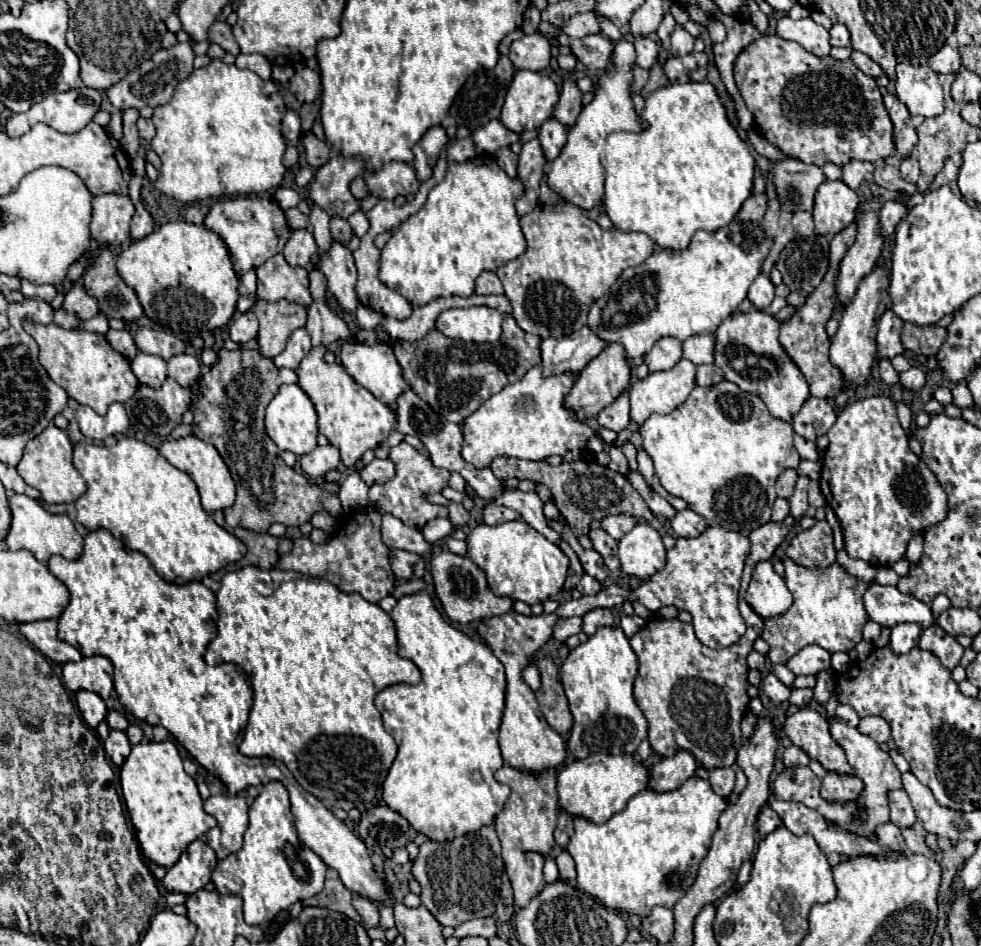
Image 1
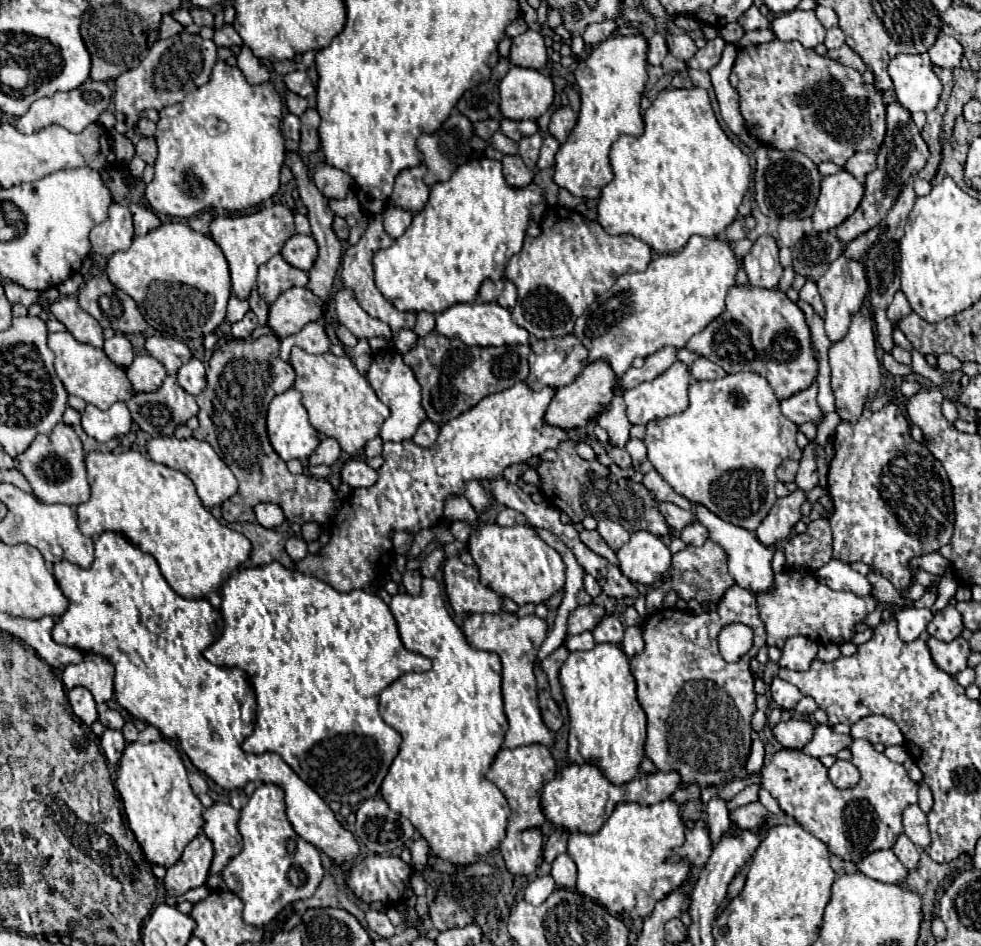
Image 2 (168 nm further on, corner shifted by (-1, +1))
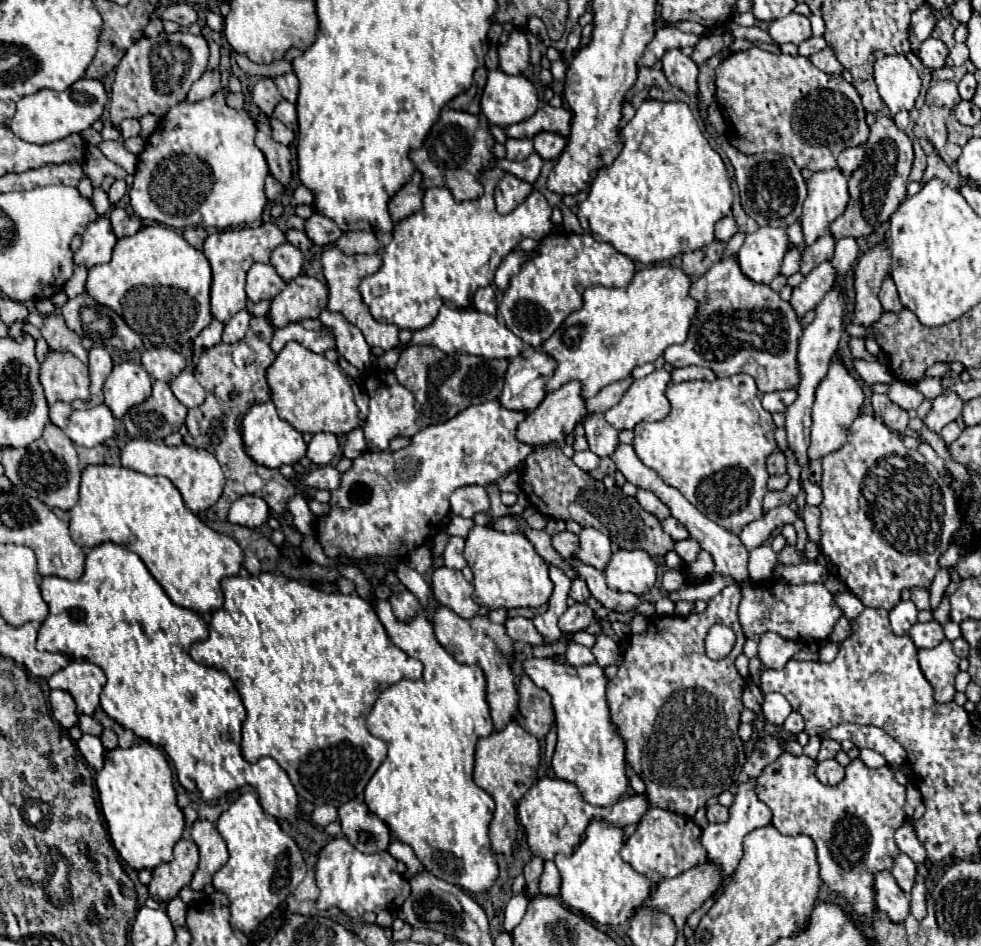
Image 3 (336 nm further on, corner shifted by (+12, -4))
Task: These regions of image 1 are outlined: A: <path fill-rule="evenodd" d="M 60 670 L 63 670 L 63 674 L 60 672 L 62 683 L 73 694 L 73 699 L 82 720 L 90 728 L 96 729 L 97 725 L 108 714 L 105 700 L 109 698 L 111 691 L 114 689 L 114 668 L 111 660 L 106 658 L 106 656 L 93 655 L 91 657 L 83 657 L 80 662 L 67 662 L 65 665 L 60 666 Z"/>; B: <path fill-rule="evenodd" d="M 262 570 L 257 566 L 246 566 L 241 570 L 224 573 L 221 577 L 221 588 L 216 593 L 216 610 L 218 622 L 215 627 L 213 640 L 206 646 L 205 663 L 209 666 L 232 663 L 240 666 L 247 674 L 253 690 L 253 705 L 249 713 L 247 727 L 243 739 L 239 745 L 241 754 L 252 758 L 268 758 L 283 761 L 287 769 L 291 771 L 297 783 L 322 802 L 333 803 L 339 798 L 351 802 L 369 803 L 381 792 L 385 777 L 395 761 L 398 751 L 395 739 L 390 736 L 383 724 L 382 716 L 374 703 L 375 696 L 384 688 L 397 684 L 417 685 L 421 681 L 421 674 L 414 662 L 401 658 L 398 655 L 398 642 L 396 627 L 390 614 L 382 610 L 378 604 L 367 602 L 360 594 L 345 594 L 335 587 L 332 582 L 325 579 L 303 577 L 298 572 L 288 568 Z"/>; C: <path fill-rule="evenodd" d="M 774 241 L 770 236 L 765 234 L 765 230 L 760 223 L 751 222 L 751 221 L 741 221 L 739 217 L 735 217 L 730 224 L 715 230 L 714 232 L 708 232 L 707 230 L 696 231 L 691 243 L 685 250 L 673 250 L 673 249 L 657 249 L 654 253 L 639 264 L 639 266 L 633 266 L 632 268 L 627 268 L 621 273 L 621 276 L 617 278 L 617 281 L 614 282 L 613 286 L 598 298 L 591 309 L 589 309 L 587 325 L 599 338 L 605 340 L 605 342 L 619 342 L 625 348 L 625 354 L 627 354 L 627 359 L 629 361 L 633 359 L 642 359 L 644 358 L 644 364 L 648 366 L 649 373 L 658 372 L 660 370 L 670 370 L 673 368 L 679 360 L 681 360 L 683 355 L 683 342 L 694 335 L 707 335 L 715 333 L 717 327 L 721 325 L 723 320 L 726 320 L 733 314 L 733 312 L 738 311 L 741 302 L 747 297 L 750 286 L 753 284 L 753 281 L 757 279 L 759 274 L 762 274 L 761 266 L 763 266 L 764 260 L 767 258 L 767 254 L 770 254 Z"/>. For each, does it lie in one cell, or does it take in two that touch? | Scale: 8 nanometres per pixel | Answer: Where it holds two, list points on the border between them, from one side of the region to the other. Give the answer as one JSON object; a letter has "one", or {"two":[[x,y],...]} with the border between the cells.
{"A":{"two":[[73,694],[79,689],[88,689],[94,691],[104,701]]},"B":"one","C":{"two":[[682,342],[676,337],[665,335],[642,357]]}}

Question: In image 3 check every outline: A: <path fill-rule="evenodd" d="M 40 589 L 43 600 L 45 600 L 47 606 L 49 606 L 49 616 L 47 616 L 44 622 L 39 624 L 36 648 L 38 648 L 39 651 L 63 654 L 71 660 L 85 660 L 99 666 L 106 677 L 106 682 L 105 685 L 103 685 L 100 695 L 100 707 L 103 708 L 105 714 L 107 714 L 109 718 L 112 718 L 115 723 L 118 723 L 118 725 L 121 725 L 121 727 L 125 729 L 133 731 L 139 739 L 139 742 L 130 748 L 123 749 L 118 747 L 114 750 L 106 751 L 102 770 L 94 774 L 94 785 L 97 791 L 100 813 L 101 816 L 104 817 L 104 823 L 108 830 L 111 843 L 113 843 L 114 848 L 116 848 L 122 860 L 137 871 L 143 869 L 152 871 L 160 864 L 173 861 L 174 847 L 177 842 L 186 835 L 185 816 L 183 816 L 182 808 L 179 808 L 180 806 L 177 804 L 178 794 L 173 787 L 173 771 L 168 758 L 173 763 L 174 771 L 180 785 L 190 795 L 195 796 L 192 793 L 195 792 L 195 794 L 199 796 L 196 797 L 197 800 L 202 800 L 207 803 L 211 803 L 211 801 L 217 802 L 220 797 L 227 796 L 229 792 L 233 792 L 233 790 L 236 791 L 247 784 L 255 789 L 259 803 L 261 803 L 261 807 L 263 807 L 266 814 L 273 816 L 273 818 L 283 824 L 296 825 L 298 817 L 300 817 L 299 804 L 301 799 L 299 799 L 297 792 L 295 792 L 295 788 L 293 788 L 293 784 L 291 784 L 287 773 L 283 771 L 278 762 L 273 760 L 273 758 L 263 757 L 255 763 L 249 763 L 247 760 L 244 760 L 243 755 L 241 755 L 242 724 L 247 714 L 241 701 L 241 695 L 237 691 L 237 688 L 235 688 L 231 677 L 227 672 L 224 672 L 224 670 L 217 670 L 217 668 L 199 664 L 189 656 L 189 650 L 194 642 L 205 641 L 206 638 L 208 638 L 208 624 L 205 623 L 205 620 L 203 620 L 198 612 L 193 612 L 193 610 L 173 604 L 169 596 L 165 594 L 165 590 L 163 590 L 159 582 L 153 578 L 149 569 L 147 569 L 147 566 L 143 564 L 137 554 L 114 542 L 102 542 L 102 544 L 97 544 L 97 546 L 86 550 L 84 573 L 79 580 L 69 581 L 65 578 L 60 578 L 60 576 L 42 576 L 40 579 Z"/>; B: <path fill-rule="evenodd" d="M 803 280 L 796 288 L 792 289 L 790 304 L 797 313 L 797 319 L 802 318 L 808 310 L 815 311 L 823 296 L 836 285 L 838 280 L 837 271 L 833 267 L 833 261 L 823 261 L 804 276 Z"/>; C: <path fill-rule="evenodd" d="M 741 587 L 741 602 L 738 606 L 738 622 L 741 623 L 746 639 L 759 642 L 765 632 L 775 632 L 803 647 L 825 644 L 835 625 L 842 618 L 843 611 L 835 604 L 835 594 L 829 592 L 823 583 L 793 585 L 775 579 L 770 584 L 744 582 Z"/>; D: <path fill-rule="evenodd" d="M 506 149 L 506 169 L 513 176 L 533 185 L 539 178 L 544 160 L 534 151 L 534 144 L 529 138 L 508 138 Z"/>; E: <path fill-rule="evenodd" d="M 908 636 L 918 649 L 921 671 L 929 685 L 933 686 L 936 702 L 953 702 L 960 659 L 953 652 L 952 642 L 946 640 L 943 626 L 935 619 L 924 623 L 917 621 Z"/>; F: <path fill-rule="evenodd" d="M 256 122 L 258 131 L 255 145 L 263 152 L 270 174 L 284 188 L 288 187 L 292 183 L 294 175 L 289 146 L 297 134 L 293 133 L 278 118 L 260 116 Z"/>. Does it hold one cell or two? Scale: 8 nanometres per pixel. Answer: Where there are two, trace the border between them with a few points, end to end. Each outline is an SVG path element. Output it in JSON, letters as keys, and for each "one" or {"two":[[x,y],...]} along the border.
{"A":{"two":[[139,740],[150,742],[168,757]]},"B":"one","C":"one","D":{"two":[[534,151],[521,161],[507,162]]},"E":{"two":[[945,640],[943,639],[933,647],[918,649]]},"F":{"two":[[270,117],[268,123],[271,136],[288,147]]}}

